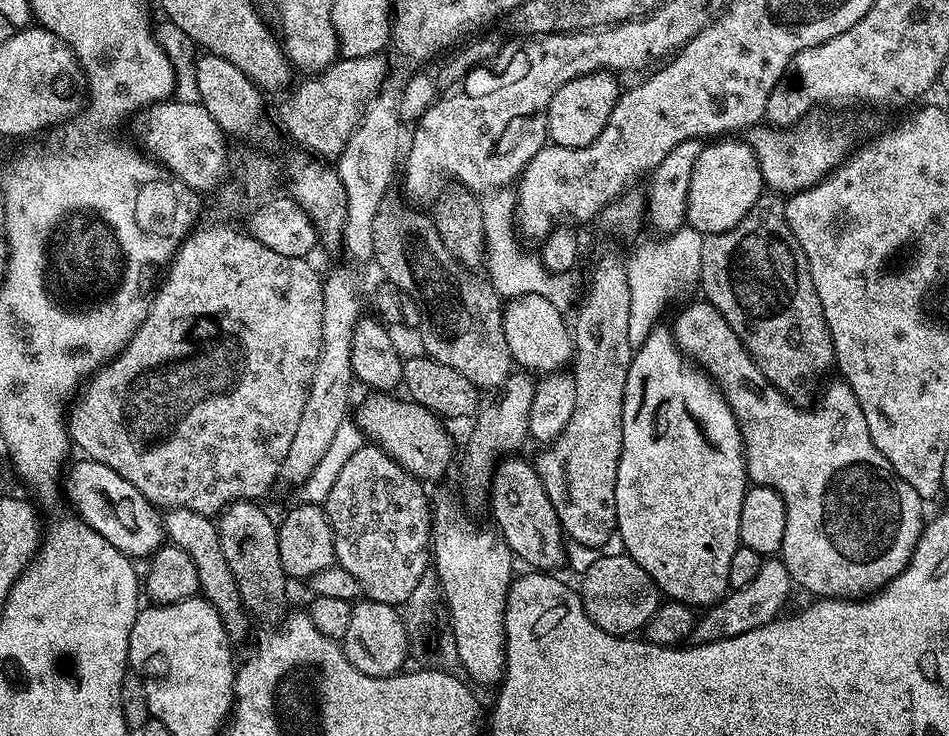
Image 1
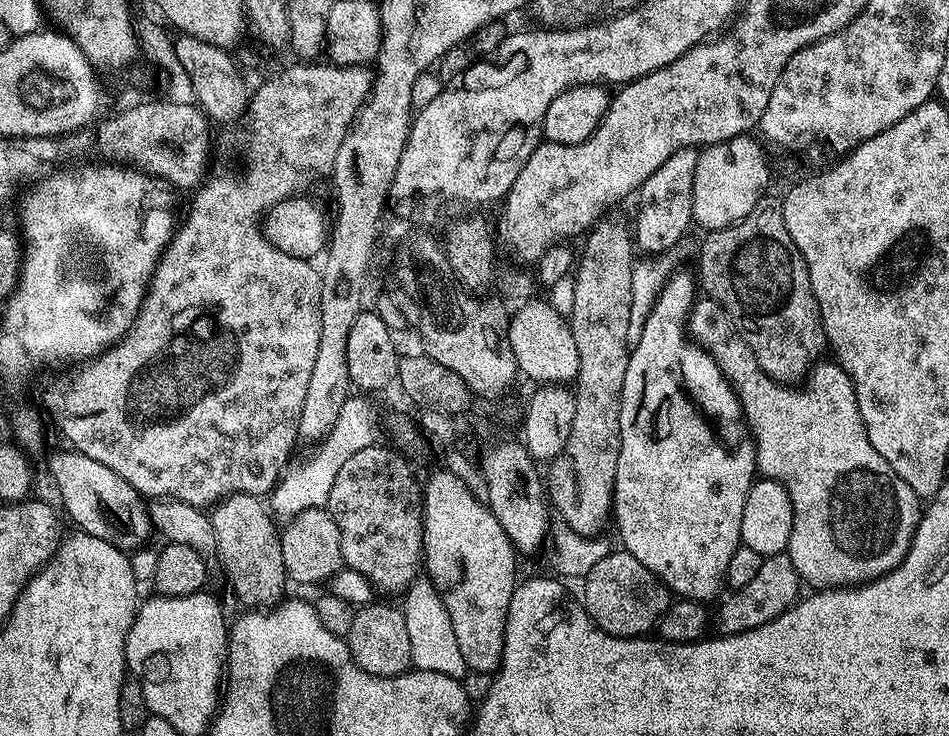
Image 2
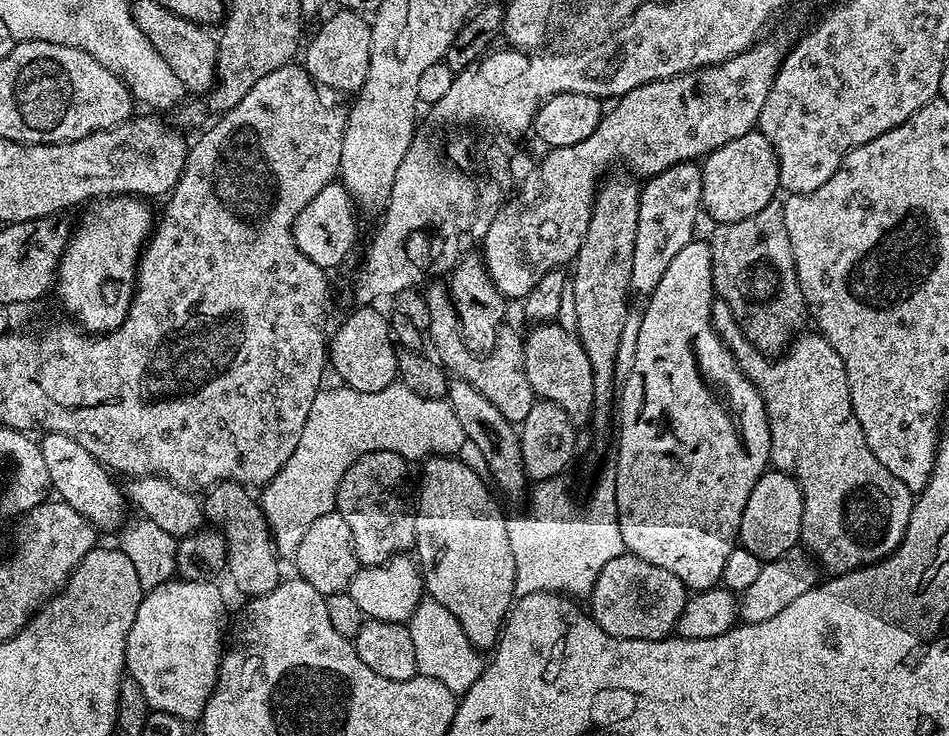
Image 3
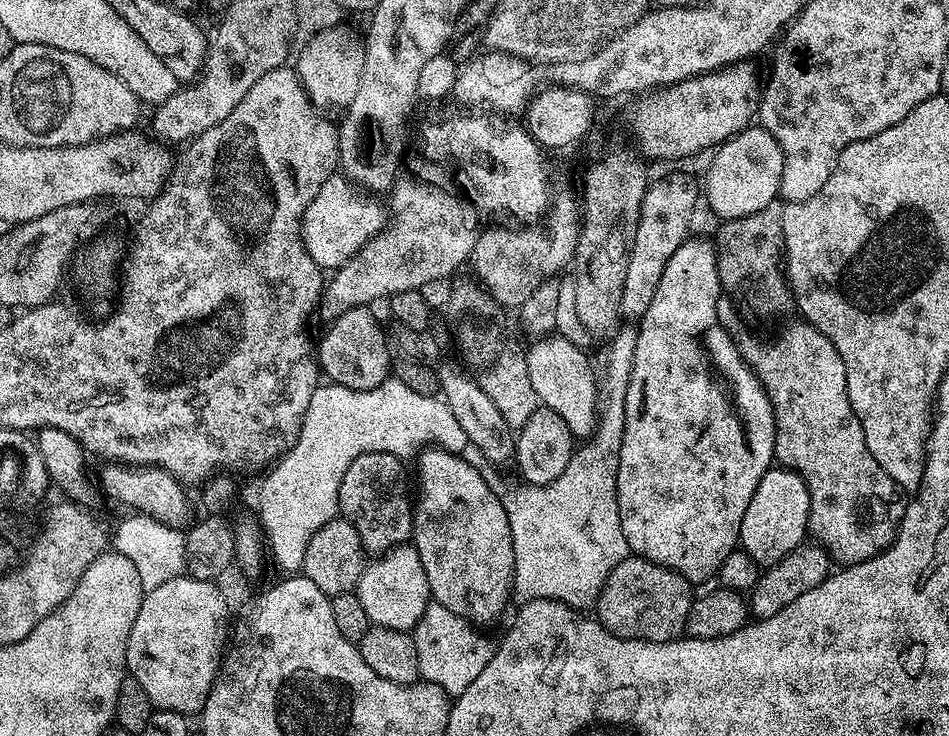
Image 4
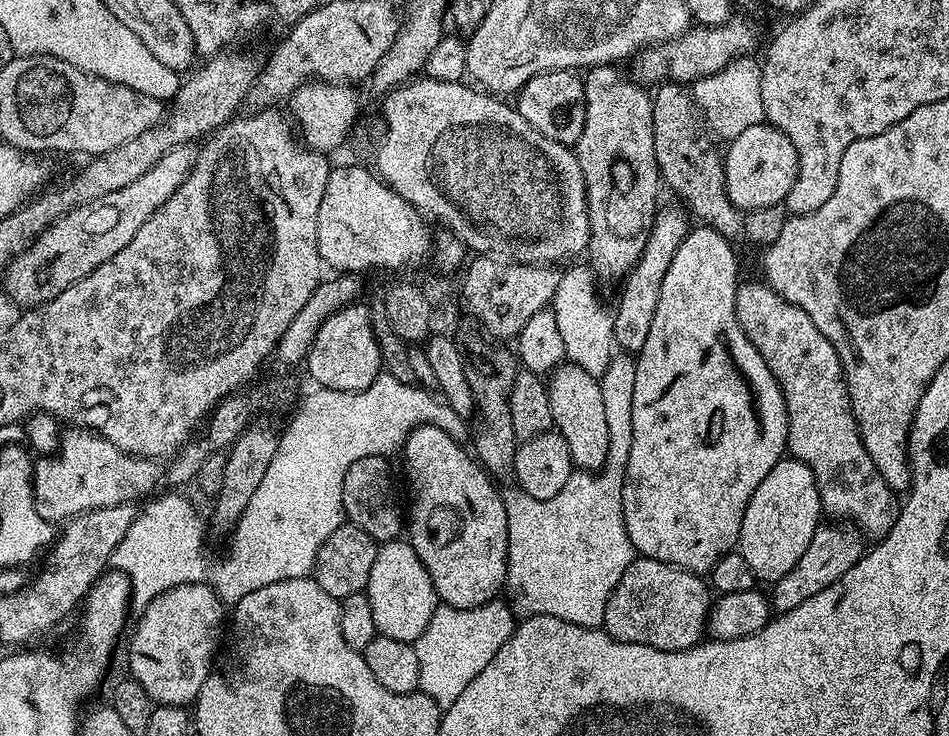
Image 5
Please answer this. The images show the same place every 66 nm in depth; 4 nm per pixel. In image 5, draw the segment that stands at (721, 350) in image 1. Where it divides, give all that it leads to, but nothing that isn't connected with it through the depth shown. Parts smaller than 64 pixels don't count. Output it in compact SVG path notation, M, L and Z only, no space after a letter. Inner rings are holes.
M765 287L763 291L764 308L756 304L752 296L737 295L736 317L746 338L750 338L754 350L758 350L770 374L778 382L781 394L784 395L784 405L788 411L787 451L791 459L801 460L814 474L814 482L820 495L820 507L827 515L828 512L832 515L829 517L855 526L861 537L883 538L888 535L896 521L898 496L880 477L870 454L866 454L866 446L862 442L852 413L852 403L848 397L848 384L844 381L844 367L840 356L826 338L826 334L822 334L822 330L818 330L818 326L810 322L810 314L806 314L806 310L794 306L783 296L779 296L773 288Z

